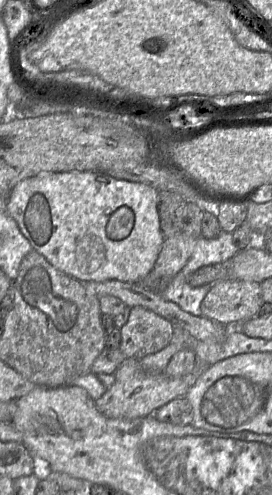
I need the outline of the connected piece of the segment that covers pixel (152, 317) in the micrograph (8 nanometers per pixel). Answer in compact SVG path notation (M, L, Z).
M142 306L129 307L129 316L120 329L120 350L126 358L141 359L166 347L175 326L166 318Z

